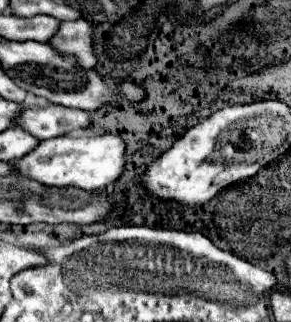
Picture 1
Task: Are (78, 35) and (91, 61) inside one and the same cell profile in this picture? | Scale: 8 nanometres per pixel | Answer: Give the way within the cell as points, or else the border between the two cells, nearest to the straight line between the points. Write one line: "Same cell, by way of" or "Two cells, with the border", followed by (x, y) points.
Same cell, by way of (83, 48)

